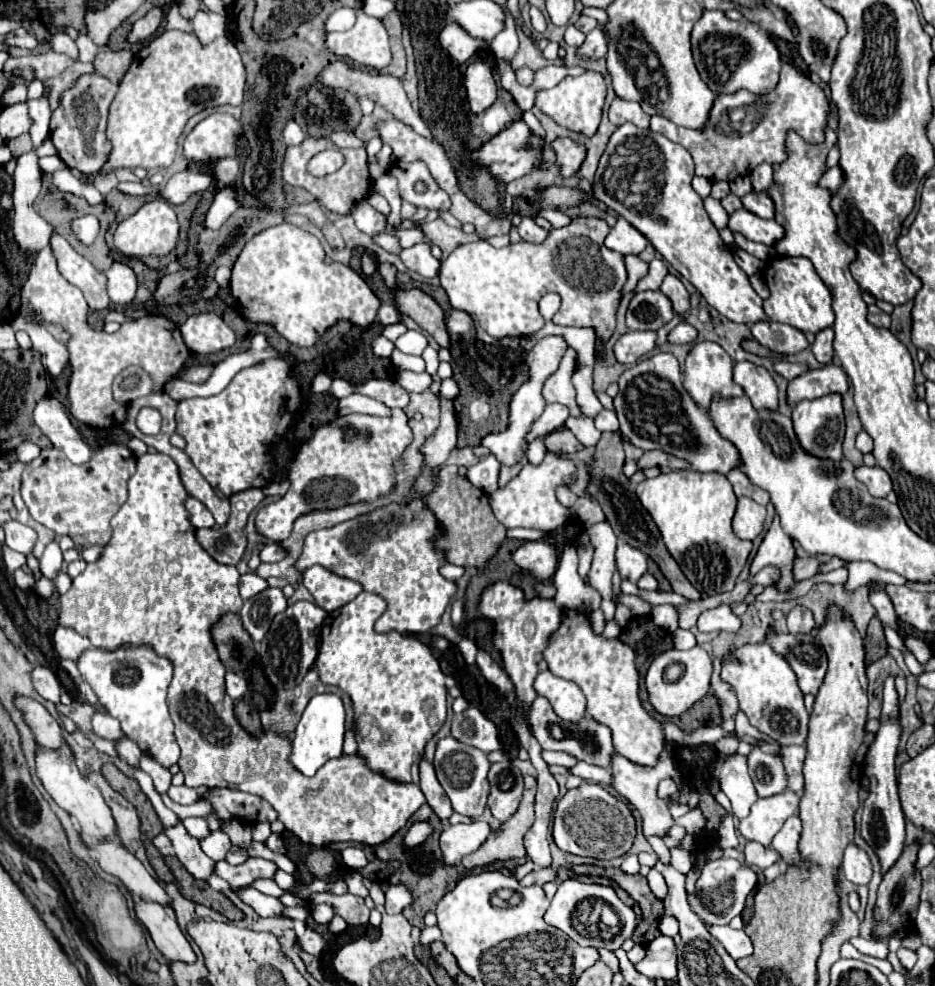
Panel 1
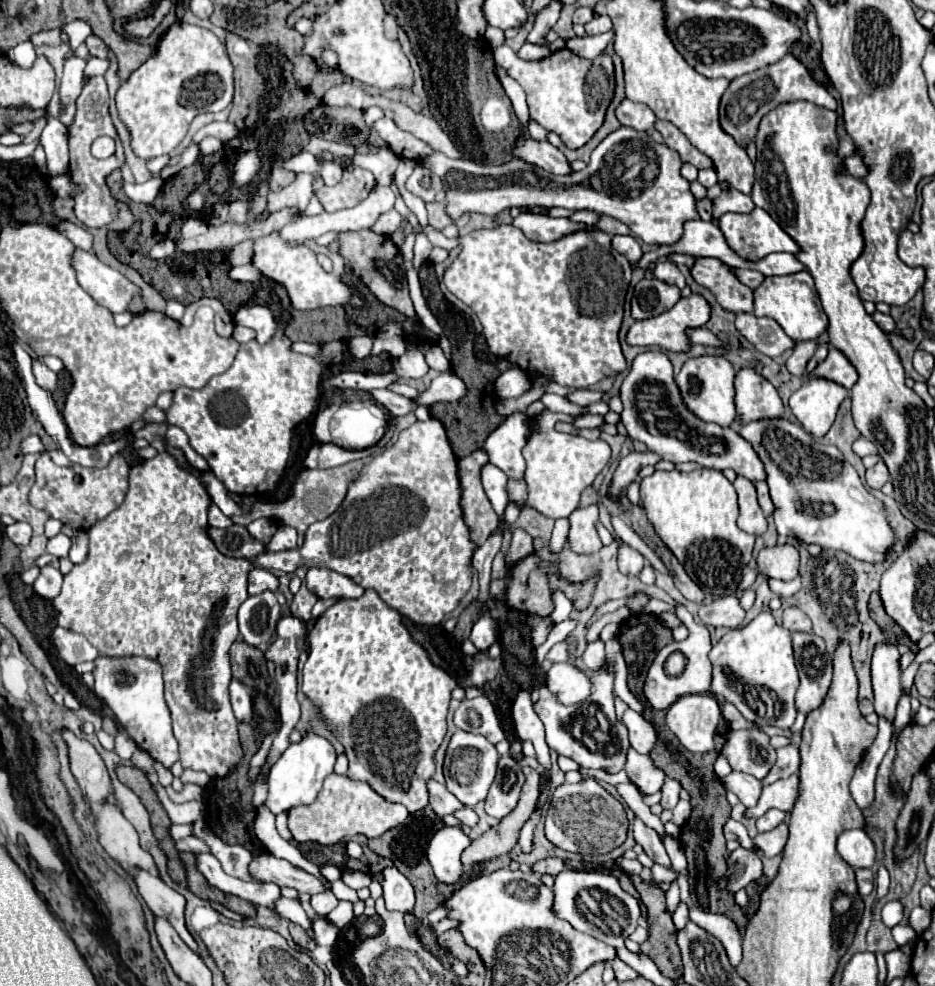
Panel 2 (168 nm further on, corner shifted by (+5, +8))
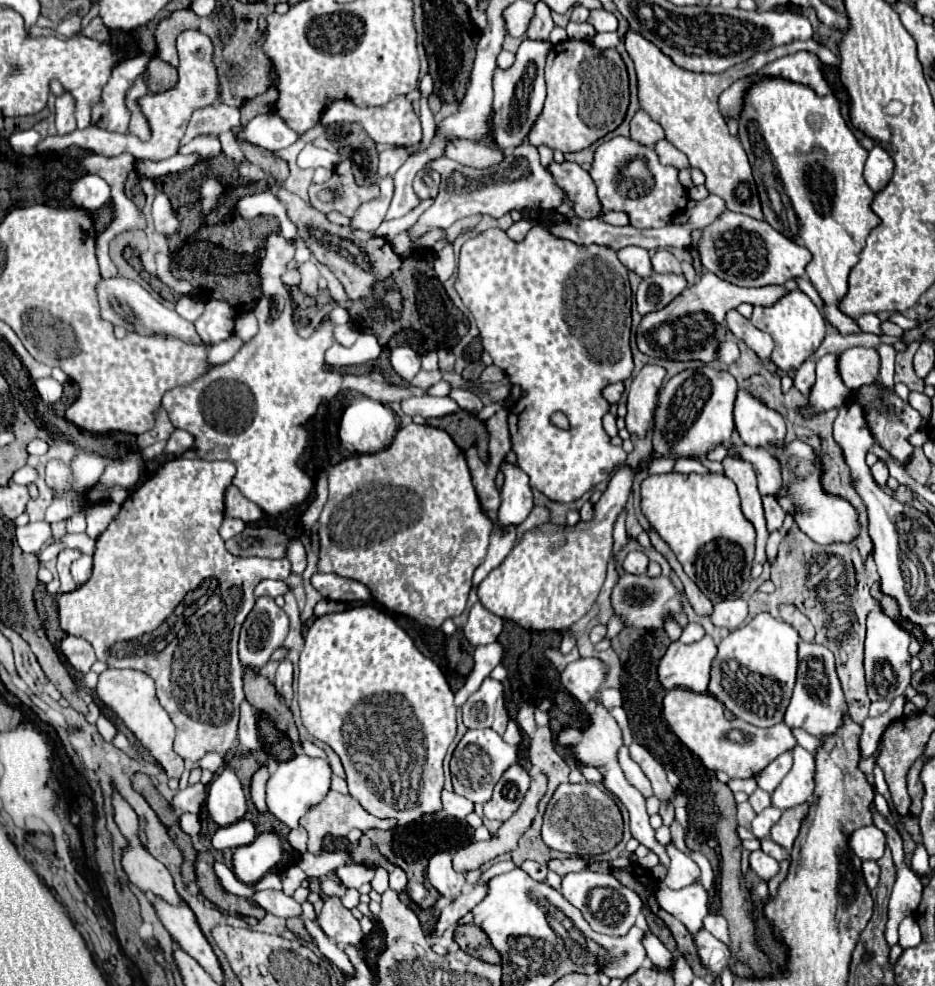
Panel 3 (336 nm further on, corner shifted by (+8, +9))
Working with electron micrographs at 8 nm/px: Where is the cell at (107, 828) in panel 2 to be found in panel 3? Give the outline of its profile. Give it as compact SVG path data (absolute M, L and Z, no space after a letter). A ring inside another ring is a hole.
M127 845L121 853L121 867L127 873L129 881L137 885L147 895L157 895L169 901L171 905L181 903L173 887L173 877L167 867L151 857L151 853L143 845Z

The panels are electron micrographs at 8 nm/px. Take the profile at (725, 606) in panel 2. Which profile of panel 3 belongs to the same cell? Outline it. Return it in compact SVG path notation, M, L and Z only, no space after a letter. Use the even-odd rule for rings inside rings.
M743 599L721 601L721 603L713 605L713 613L709 615L709 619L715 627L725 627L729 631L741 627L745 617L747 617L747 603Z

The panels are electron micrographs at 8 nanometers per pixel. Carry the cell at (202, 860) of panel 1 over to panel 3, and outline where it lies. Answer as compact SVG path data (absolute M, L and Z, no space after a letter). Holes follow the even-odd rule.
M267 889L267 891L257 891L253 893L251 897L253 903L261 905L267 913L271 915L277 915L277 917L299 917L301 915L301 905L287 897L283 891L273 891L273 889Z

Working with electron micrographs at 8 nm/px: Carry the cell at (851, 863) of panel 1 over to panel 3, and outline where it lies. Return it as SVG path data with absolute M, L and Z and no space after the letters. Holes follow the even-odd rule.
M875 825L853 831L847 843L851 853L855 853L861 861L877 861L885 851L885 835Z

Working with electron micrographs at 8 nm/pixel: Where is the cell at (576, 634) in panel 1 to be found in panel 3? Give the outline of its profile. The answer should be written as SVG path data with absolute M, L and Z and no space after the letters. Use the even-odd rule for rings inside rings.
M603 689L603 691L601 691L601 699L603 699L603 705L605 705L607 709L613 709L613 707L617 707L617 705L623 703L619 689Z

